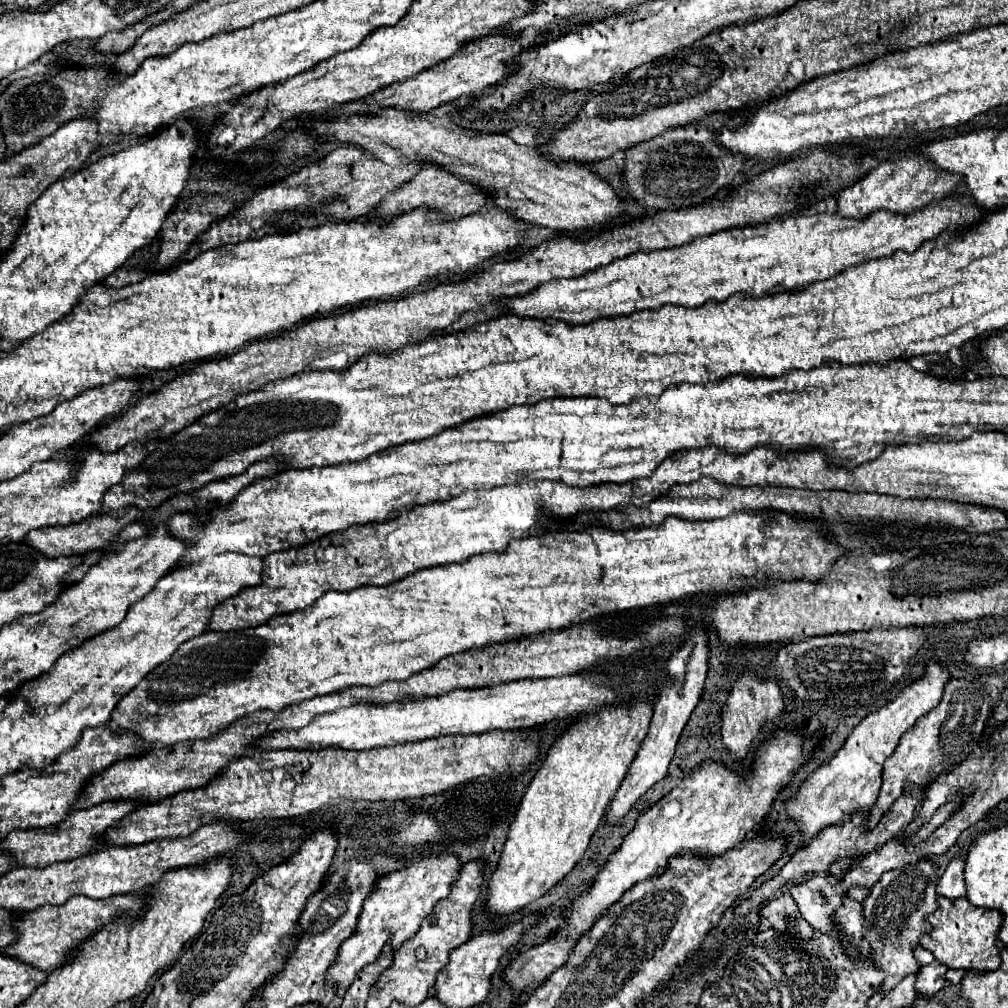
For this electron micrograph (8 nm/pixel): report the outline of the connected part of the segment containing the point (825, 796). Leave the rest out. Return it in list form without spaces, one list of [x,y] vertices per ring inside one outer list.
[[[930,660],[926,664],[926,674],[922,678],[902,688],[900,694],[892,702],[868,714],[852,730],[852,734],[844,742],[844,746],[838,750],[838,754],[830,760],[830,764],[820,766],[810,778],[806,778],[796,798],[786,804],[788,814],[800,822],[806,842],[812,840],[822,828],[838,824],[838,822],[846,822],[860,808],[874,806],[878,798],[878,790],[882,786],[882,768],[884,768],[886,758],[894,752],[902,734],[914,728],[920,716],[928,714],[932,708],[936,708],[936,704],[940,704],[942,690],[948,680],[950,680],[950,674],[936,660]]]

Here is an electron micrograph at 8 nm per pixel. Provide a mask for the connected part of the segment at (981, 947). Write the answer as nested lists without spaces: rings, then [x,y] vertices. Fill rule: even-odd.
[[[938,896],[938,908],[928,916],[928,922],[932,930],[920,938],[920,944],[948,968],[986,972],[1000,966],[1000,950],[996,942],[1002,926],[1002,914],[998,910],[972,906],[966,898],[948,900]]]

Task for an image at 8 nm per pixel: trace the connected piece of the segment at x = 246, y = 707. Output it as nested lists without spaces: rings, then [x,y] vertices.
[[[734,512],[722,520],[708,522],[666,518],[658,526],[632,526],[622,532],[590,526],[580,532],[558,530],[544,536],[528,536],[524,540],[512,540],[500,554],[484,553],[462,564],[426,568],[390,586],[326,592],[310,608],[274,616],[256,628],[204,632],[180,644],[170,660],[154,668],[118,702],[110,718],[110,728],[112,732],[134,732],[148,748],[200,740],[258,710],[280,712],[314,696],[326,696],[354,686],[380,686],[388,680],[406,680],[434,666],[444,656],[520,636],[570,628],[616,608],[628,610],[664,604],[706,590],[726,592],[730,588],[744,588],[746,584],[774,584],[778,578],[818,580],[842,554],[844,550],[838,544],[826,542],[824,532],[814,522],[784,512],[768,512],[766,520],[754,514]]]

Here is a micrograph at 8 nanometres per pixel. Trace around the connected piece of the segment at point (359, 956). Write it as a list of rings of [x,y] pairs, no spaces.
[[[440,852],[440,854],[428,854],[420,862],[390,872],[382,876],[376,882],[374,892],[366,898],[362,906],[362,914],[358,920],[358,932],[348,938],[338,952],[338,960],[334,966],[328,970],[328,982],[336,984],[338,988],[348,988],[352,980],[356,978],[358,970],[362,970],[366,964],[374,962],[382,946],[386,942],[392,942],[392,948],[400,948],[402,942],[412,938],[416,930],[420,928],[420,922],[432,912],[434,904],[442,898],[446,898],[452,890],[452,884],[456,882],[456,876],[460,874],[460,860],[452,852]]]

